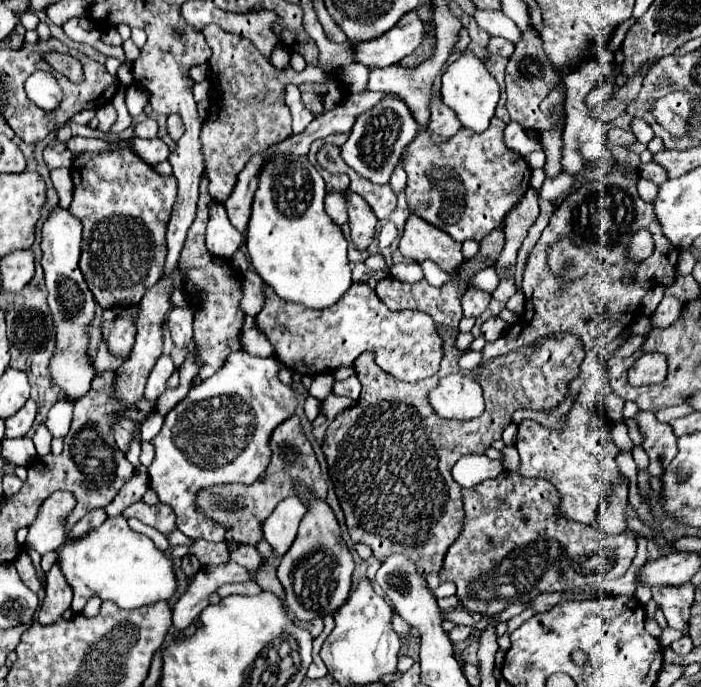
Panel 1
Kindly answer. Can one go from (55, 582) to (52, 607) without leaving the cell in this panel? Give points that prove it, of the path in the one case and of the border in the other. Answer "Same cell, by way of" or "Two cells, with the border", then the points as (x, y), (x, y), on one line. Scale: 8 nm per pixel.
Same cell, by way of (51, 605)

